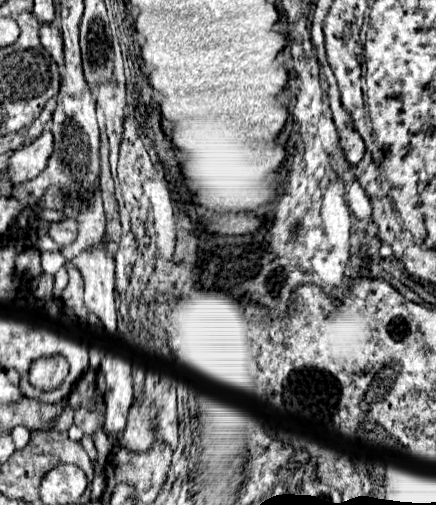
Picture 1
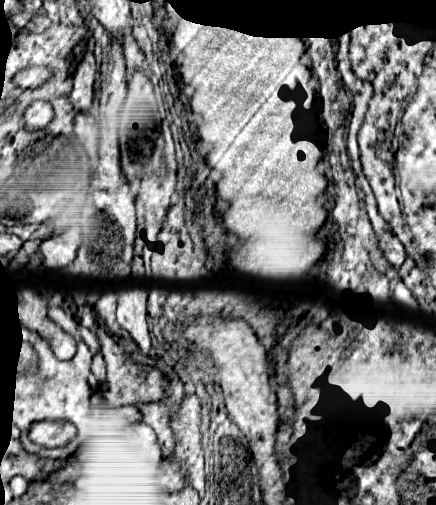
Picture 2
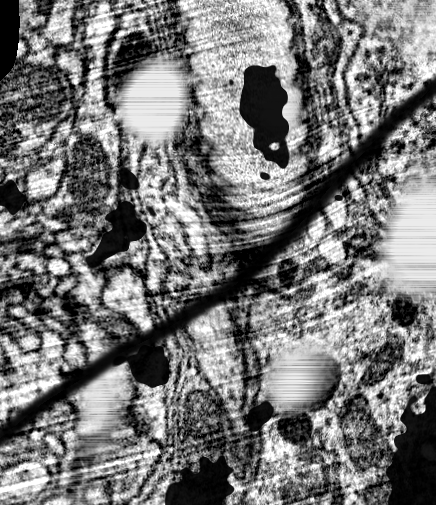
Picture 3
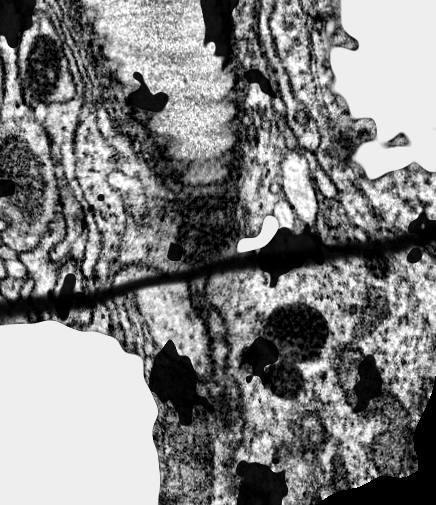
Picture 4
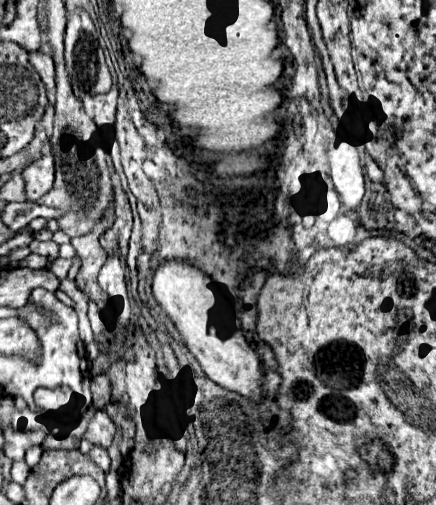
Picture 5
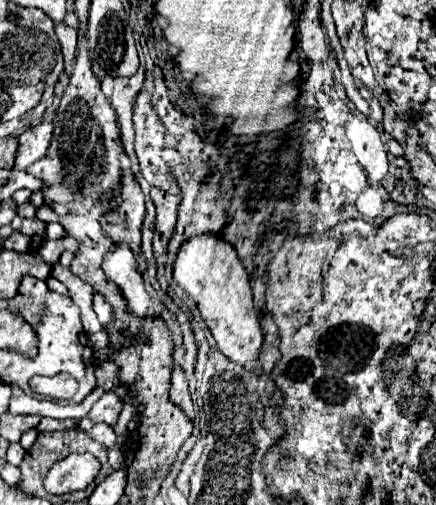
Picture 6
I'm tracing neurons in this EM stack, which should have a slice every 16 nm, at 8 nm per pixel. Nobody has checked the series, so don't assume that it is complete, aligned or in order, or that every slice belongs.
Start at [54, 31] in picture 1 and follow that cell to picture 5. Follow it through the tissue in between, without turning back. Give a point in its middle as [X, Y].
[45, 64]

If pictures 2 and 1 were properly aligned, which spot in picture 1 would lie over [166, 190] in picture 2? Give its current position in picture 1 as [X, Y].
[119, 102]

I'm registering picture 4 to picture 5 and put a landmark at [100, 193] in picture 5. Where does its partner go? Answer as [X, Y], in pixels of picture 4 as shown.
[46, 204]

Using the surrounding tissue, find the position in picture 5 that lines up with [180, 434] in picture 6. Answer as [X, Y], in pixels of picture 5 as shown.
[172, 463]

